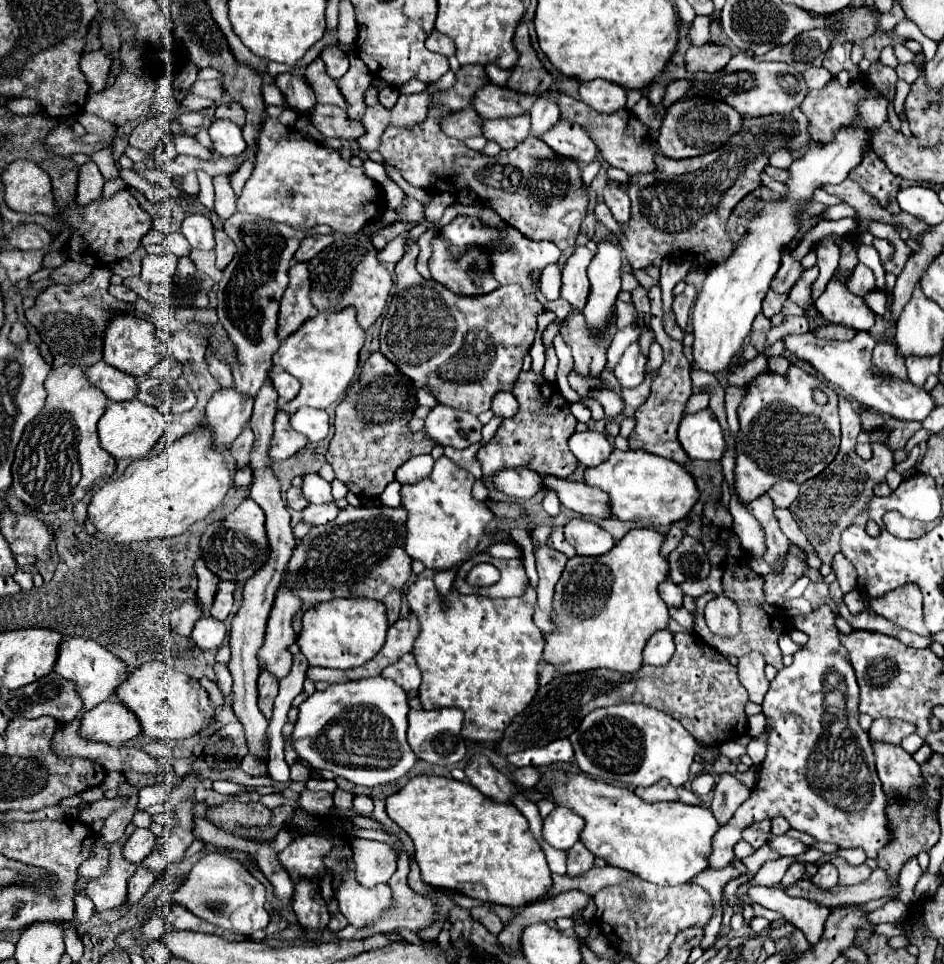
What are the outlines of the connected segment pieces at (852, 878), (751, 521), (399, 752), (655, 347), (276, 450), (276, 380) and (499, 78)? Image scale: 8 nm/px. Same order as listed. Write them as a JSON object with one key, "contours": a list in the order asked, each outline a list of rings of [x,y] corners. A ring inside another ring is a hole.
{"contours":[[[[832,857],[832,863],[836,865],[836,869],[840,871],[840,885],[854,885],[854,883],[862,883],[864,879],[868,879],[870,875],[870,867],[868,865],[850,865],[846,859],[842,857]]],[[[736,495],[730,497],[730,513],[734,517],[734,533],[738,535],[742,547],[750,553],[750,555],[756,555],[756,557],[762,557],[762,553],[766,551],[764,547],[764,533],[758,525],[758,521],[748,513],[746,505],[744,507],[738,507],[738,501],[736,501]]],[[[382,675],[330,685],[300,705],[292,745],[312,767],[330,769],[356,785],[376,787],[392,783],[404,777],[418,761],[406,741],[408,711],[406,691]]],[[[652,343],[650,353],[648,353],[648,367],[658,369],[660,365],[662,365],[662,347],[658,343]]],[[[278,411],[276,419],[274,419],[274,435],[270,439],[270,449],[268,455],[270,459],[278,461],[278,459],[288,459],[290,455],[298,453],[308,439],[304,439],[304,435],[300,435],[298,431],[292,429],[292,425],[288,423],[288,413]]],[[[274,365],[268,371],[268,377],[272,379],[272,383],[274,383],[274,387],[276,387],[276,391],[278,391],[278,395],[280,395],[282,401],[290,401],[290,399],[296,397],[298,389],[300,389],[300,381],[294,375],[290,375],[282,367],[276,367]]],[[[490,63],[490,65],[486,65],[486,73],[494,85],[506,87],[506,83],[508,83],[508,71],[506,69],[500,69],[494,63]]]]}

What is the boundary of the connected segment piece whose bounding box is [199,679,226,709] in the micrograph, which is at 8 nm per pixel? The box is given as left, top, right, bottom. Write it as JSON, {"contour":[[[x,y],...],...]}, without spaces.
{"contour":[[[201,679],[199,681],[200,685],[208,691],[209,697],[212,700],[212,703],[220,709],[220,707],[224,707],[224,703],[226,703],[225,697],[222,695],[221,691],[213,681],[208,681],[208,679]]]}

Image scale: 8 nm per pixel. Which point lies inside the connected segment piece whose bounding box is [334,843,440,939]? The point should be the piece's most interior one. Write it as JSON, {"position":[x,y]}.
{"position":[411,910]}

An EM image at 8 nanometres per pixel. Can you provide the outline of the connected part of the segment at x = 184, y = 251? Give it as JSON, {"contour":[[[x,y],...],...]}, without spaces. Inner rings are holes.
{"contour":[[[180,231],[166,235],[162,245],[166,249],[164,252],[172,253],[172,255],[187,256],[192,250],[190,244]],[[170,247],[172,247],[172,251],[170,251]]]}

